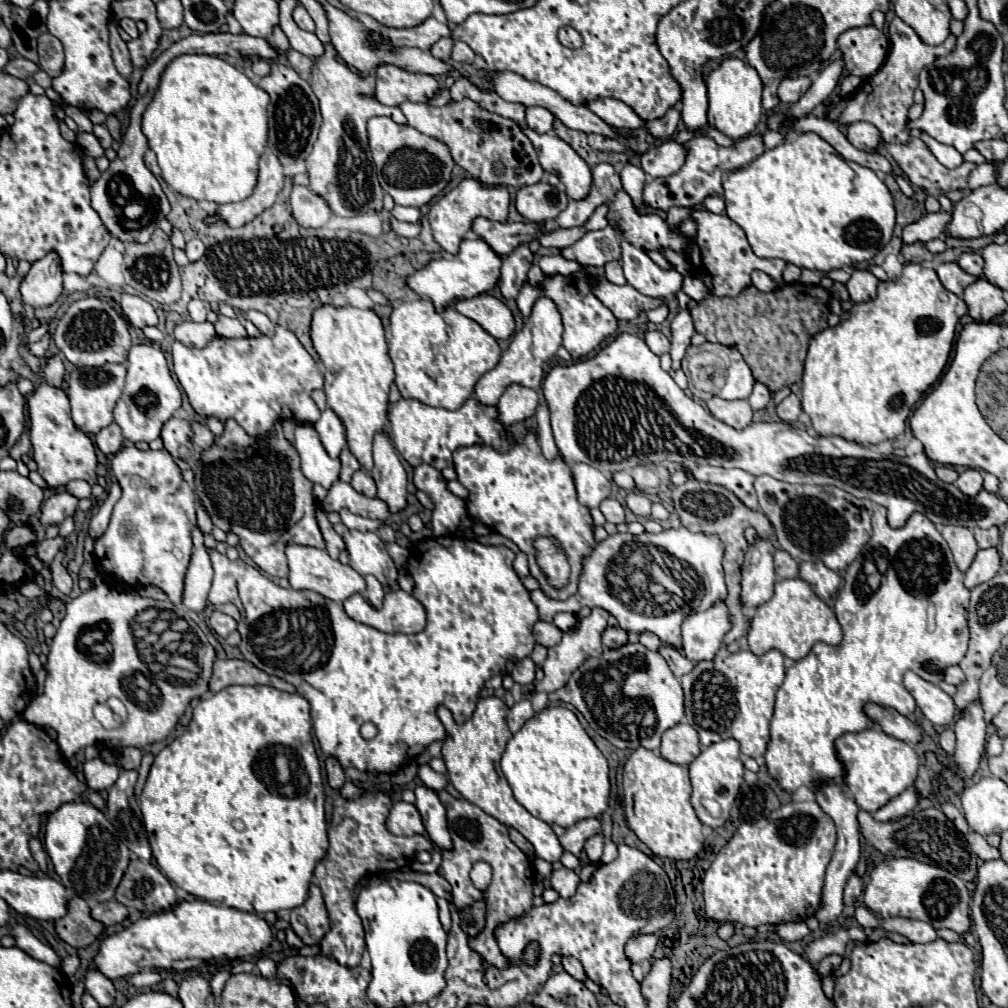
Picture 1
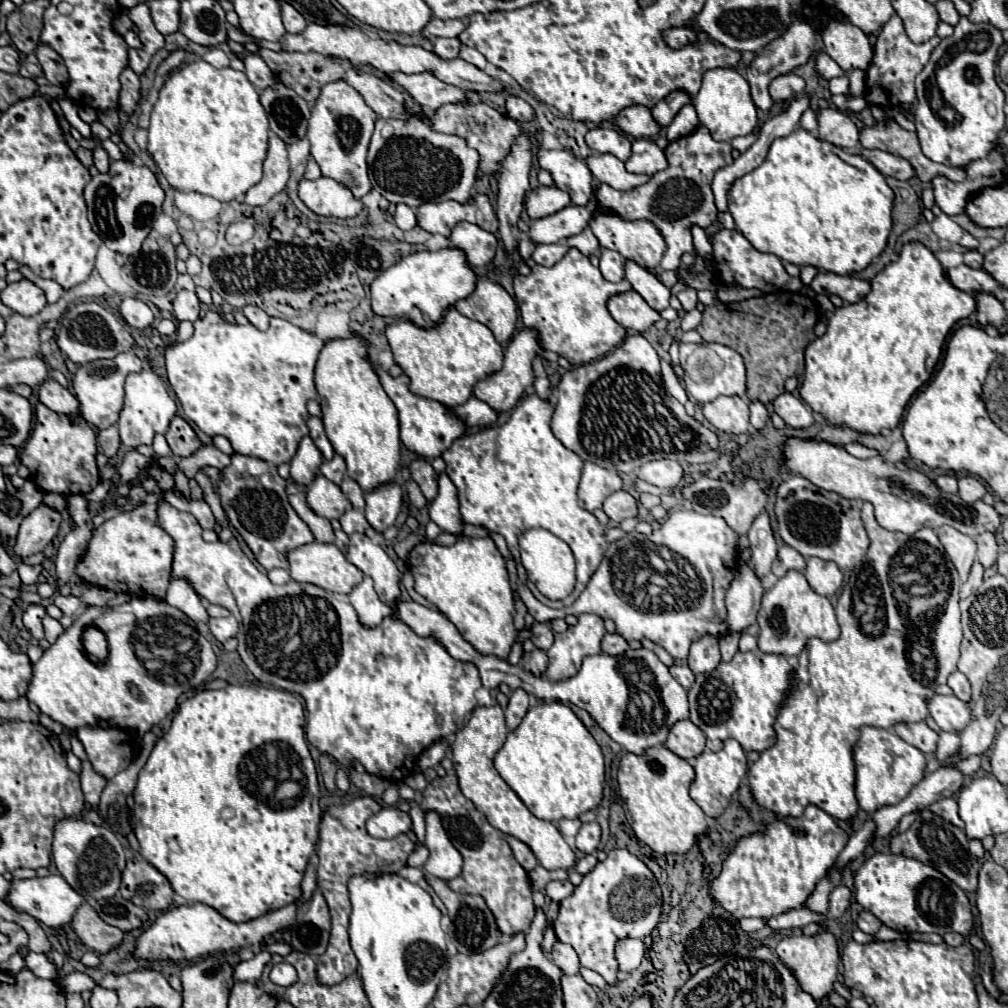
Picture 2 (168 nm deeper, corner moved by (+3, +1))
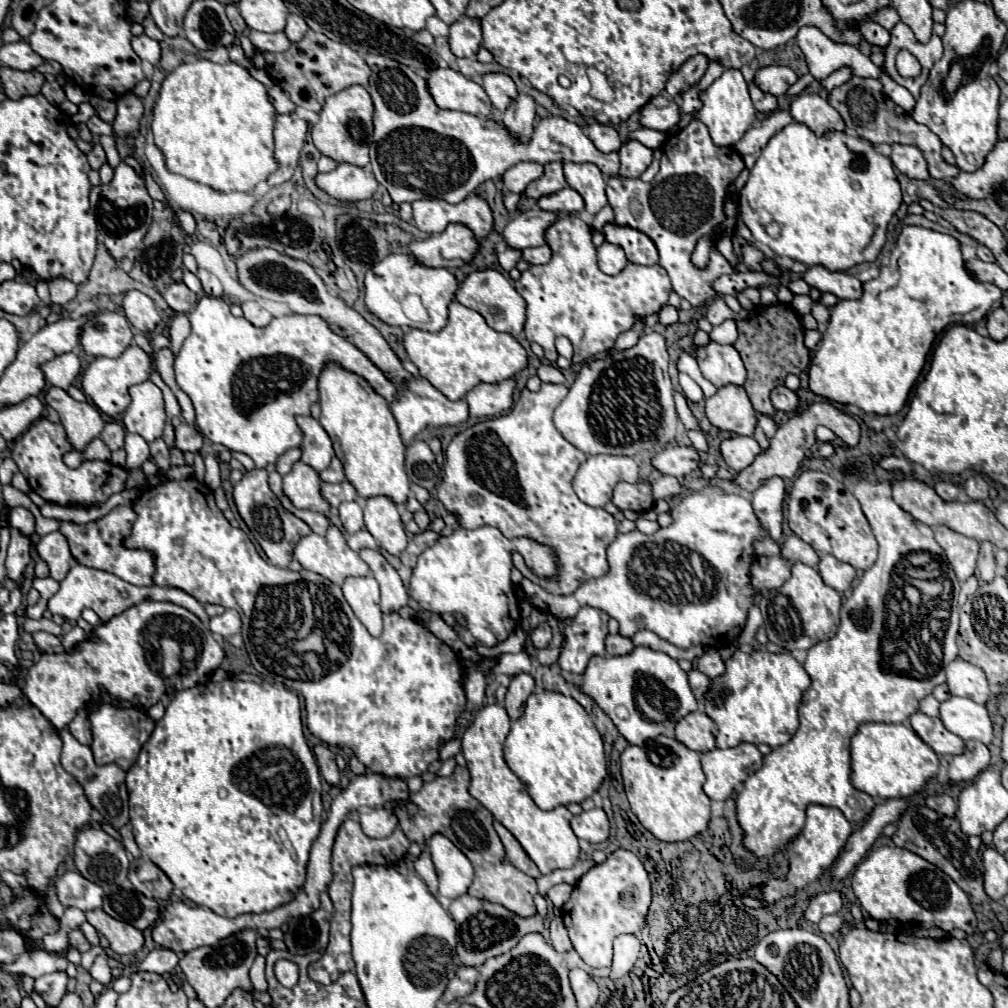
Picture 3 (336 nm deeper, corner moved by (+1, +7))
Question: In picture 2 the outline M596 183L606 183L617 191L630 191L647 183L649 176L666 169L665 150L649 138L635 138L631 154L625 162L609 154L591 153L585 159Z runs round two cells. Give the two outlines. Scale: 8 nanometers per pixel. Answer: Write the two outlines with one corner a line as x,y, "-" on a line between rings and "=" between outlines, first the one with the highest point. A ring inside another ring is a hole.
635,138
631,143
630,157
624,165
631,174
655,175
666,169
665,150
649,138
=
593,152
585,162
596,183
606,183
617,191
630,191
650,180
648,175
629,173
624,162
614,155

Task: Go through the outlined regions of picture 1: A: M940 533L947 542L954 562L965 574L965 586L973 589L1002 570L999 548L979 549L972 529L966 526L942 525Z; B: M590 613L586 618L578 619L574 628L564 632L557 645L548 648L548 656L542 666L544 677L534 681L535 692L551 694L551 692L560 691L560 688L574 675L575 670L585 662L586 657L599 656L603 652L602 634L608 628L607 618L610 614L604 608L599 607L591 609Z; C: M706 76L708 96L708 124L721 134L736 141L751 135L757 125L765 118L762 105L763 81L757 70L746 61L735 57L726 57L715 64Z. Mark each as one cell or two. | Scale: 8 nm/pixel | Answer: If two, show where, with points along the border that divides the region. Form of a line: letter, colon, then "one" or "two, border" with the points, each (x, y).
A: two, border (979, 549), (972, 561), (964, 573)
B: one
C: one

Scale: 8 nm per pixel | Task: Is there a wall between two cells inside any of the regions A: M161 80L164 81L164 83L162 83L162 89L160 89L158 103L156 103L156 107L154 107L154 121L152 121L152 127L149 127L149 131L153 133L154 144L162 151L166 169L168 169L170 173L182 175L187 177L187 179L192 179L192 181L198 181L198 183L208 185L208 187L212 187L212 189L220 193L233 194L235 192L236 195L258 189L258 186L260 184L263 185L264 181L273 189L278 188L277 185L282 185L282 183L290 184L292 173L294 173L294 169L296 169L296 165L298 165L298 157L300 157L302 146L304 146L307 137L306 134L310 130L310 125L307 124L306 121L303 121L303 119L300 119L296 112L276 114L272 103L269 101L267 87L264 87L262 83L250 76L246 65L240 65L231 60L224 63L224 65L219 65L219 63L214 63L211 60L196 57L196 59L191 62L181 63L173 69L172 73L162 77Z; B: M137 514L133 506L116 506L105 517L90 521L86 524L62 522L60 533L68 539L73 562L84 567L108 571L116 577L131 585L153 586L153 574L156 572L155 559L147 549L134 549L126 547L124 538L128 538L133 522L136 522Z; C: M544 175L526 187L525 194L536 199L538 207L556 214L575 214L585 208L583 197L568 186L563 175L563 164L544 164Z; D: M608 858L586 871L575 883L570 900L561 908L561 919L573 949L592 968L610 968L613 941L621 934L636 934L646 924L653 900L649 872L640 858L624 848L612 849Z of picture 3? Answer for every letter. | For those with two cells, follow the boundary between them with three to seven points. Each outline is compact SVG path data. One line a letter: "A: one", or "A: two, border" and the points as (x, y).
A: two, border (276, 114), (272, 137), (273, 157), (277, 166), (268, 175), (267, 181)
B: one
C: two, border (567, 186), (550, 194), (543, 194), (537, 200)
D: one

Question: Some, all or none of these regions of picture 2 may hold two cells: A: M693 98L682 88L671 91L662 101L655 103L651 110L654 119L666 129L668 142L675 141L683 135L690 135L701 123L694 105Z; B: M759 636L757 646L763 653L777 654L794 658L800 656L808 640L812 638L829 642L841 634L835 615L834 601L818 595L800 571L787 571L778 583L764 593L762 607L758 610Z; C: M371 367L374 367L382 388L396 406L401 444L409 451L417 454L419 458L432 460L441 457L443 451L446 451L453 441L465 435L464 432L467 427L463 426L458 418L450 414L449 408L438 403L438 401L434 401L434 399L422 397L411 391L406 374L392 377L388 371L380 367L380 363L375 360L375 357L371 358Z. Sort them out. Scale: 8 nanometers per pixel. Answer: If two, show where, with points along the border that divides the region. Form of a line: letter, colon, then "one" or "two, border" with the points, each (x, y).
A: two, border (690, 104), (686, 104), (673, 117), (667, 128)
B: one
C: one

